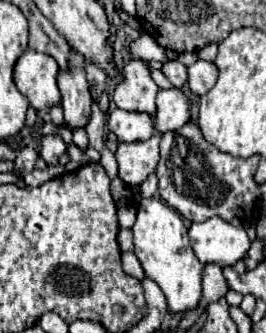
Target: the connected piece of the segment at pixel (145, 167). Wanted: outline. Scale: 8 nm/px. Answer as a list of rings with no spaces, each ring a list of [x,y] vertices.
[[[159,134],[141,142],[119,142],[115,158],[119,164],[119,178],[129,184],[141,184],[151,172],[155,172],[159,162]]]

